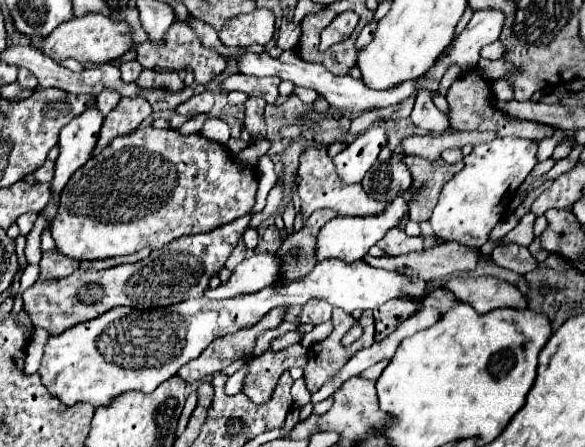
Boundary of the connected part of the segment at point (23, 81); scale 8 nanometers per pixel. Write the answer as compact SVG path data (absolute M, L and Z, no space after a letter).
M19 68L19 76L17 76L17 82L27 88L27 90L35 90L39 80L35 80L35 76L31 76L31 72L27 72L25 68Z

